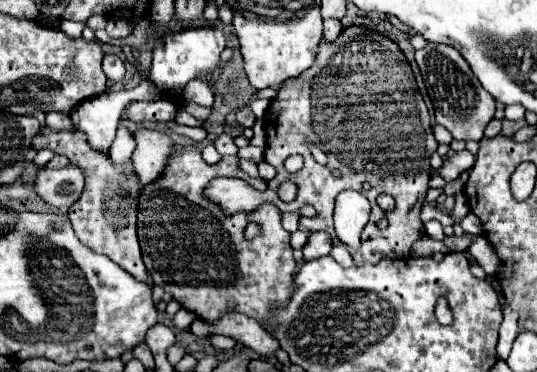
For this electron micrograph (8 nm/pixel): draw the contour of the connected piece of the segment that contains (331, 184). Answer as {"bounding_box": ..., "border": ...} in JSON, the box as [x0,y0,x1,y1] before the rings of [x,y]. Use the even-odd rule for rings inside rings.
{"bounding_box":[204,26,438,264],"border":[[[350,26],[342,30],[336,42],[322,42],[316,62],[300,76],[280,86],[278,96],[264,116],[264,130],[268,138],[264,160],[278,168],[278,174],[268,182],[268,190],[256,192],[238,178],[214,178],[204,192],[208,200],[220,204],[226,214],[252,212],[262,202],[276,204],[280,212],[300,214],[300,208],[310,204],[318,214],[316,218],[300,218],[300,224],[310,232],[324,230],[332,236],[334,244],[340,244],[332,226],[334,200],[342,190],[362,190],[362,184],[370,182],[372,188],[366,192],[366,198],[372,204],[372,212],[362,232],[362,248],[350,250],[354,264],[408,258],[412,244],[424,234],[420,208],[426,200],[428,180],[432,176],[430,156],[436,152],[438,142],[432,134],[430,114],[418,92],[412,68],[390,38],[368,28]],[[318,78],[336,80],[318,84]],[[304,138],[310,138],[328,156],[324,166],[312,158],[310,150],[304,146]],[[292,154],[304,158],[304,168],[288,174],[284,170],[284,160]],[[332,170],[338,170],[340,178],[334,178],[330,174]],[[284,182],[298,186],[298,194],[292,202],[282,202],[278,198],[278,186]],[[378,194],[390,194],[396,200],[396,208],[390,214],[378,208]],[[380,218],[388,218],[386,230],[376,228]]]}

